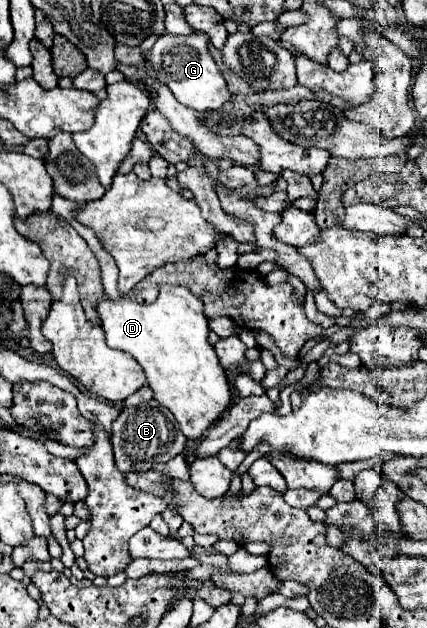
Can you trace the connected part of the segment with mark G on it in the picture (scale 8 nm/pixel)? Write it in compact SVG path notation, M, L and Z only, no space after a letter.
M166 32L156 40L150 54L150 62L158 74L158 80L172 90L172 94L180 104L198 112L216 110L230 98L226 80L208 50L208 42L210 42L208 36L202 32L192 32L186 36L176 36Z

